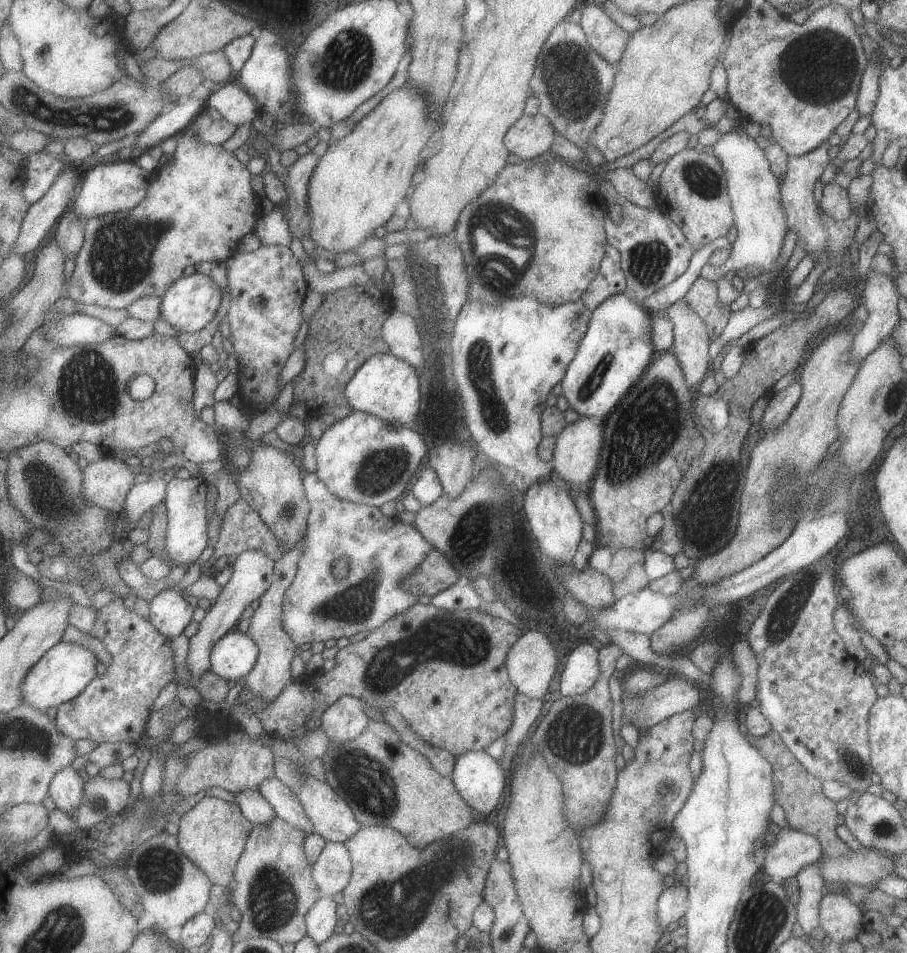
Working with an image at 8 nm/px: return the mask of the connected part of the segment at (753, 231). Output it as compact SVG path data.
M734 129L723 134L708 151L721 164L737 231L735 241L730 247L731 253L721 266L716 266L711 282L723 277L728 271L748 266L757 266L760 274L769 274L779 258L787 230L787 220L780 202L780 181L771 172L764 150L743 131Z

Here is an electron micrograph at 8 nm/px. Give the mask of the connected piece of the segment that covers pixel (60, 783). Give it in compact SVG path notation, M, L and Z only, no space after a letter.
M69 766L61 770L53 778L50 786L50 796L57 802L57 807L67 815L67 812L73 812L75 808L81 806L83 794L85 794L85 782L79 776L78 770Z

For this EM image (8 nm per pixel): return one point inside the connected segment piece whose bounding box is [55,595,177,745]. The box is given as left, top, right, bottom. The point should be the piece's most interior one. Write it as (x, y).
(115, 708)

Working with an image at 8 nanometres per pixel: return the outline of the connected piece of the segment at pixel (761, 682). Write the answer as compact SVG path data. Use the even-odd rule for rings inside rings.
M822 559L815 560L807 566L799 568L789 580L781 582L767 598L765 598L765 604L761 608L757 618L751 622L747 634L743 636L745 642L749 644L753 656L757 662L757 681L756 681L756 696L754 703L759 708L759 712L767 722L769 722L770 728L774 731L781 741L785 744L785 747L793 754L793 757L801 764L802 768L805 768L806 772L809 772L811 776L819 778L822 782L831 780L845 784L852 792L862 794L870 786L870 776L873 773L869 762L869 748L867 744L867 718L869 718L869 708L877 696L875 694L875 680L869 674L869 671L862 669L861 664L853 659L845 649L845 644L841 640L841 636L837 634L834 628L833 612L838 606L841 600L838 596L837 590L838 584L835 582L834 573L829 568L825 561Z

